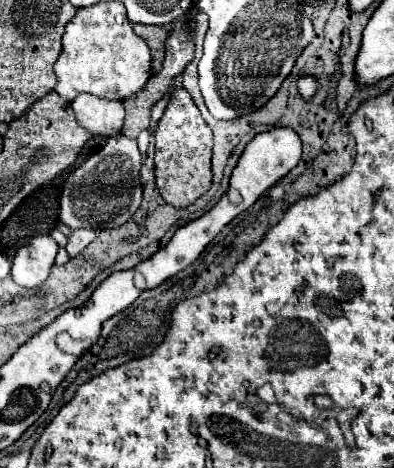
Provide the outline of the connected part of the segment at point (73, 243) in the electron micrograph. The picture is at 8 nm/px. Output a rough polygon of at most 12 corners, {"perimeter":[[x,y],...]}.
{"perimeter":[[72,230],[66,252],[78,256],[96,238],[94,230]]}

